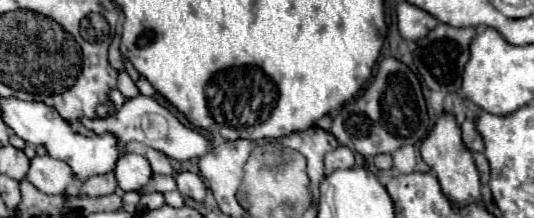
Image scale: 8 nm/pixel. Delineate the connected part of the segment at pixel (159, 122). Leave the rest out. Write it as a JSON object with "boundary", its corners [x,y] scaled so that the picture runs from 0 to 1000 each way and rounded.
{"boundary":[[[266,431],[240,450],[221,505],[206,505],[202,532],[195,532],[195,541],[187,541],[187,532],[176,532],[172,550],[154,541],[154,569],[176,615],[210,606],[210,624],[217,624],[225,670],[236,670],[240,651],[255,642],[255,651],[266,651],[273,670],[285,670],[285,679],[307,697],[311,716],[318,716],[326,734],[352,734],[363,716],[382,716],[393,670],[393,651],[382,615],[341,578],[315,495],[300,486],[288,450],[277,450]]]}

